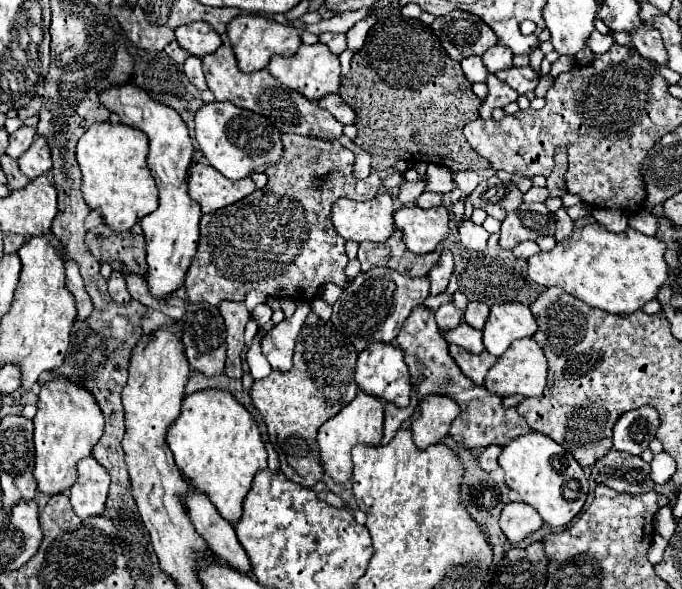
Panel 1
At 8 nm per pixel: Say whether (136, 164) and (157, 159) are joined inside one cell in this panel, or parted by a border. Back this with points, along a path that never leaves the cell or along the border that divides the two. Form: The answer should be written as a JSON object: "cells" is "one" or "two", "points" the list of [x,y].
{"cells":"two","points":[[122,122],[142,131],[149,141],[146,161],[158,188],[159,205],[156,211],[142,219]]}

